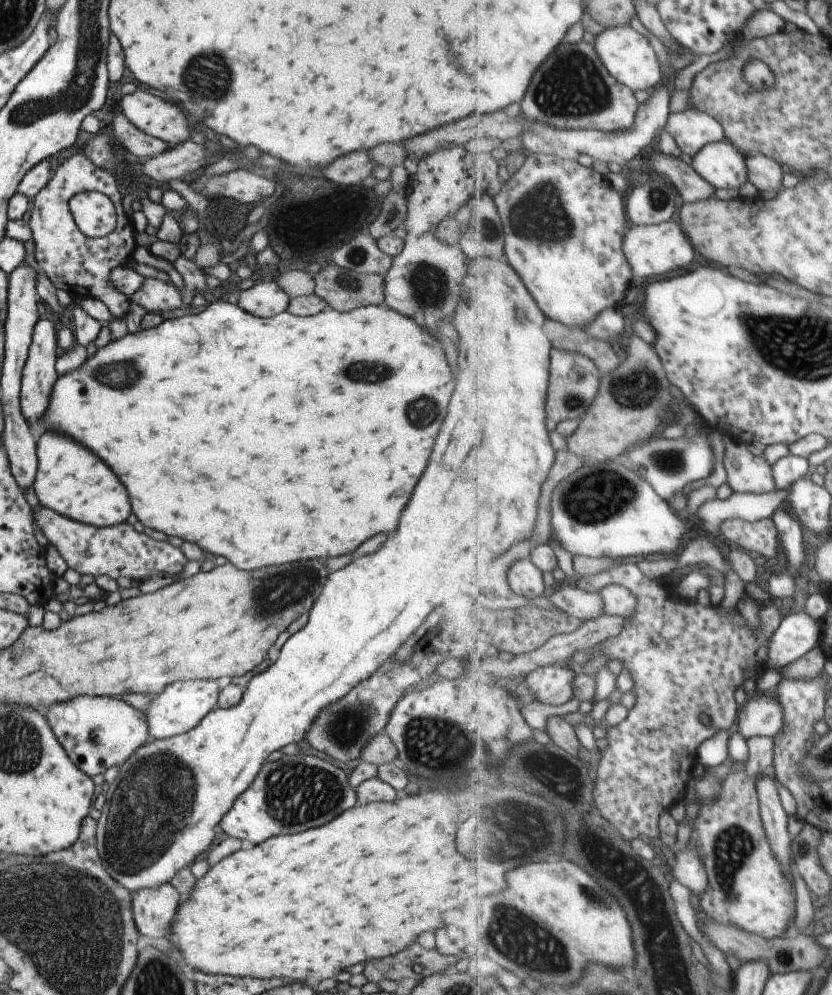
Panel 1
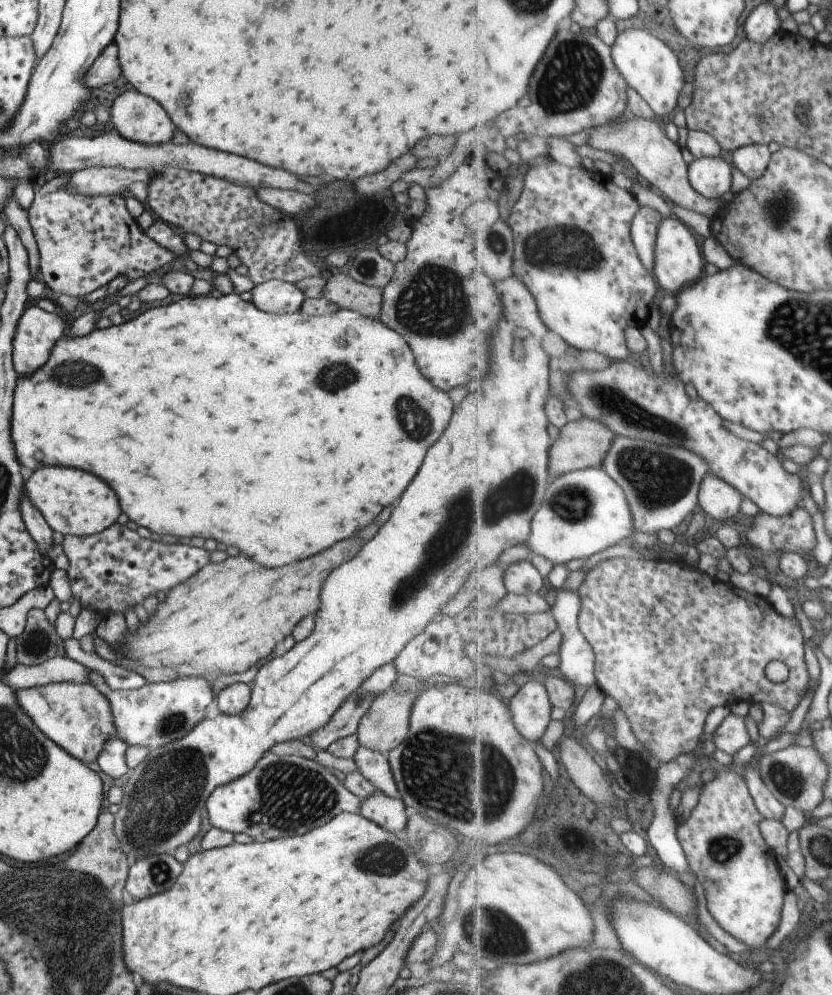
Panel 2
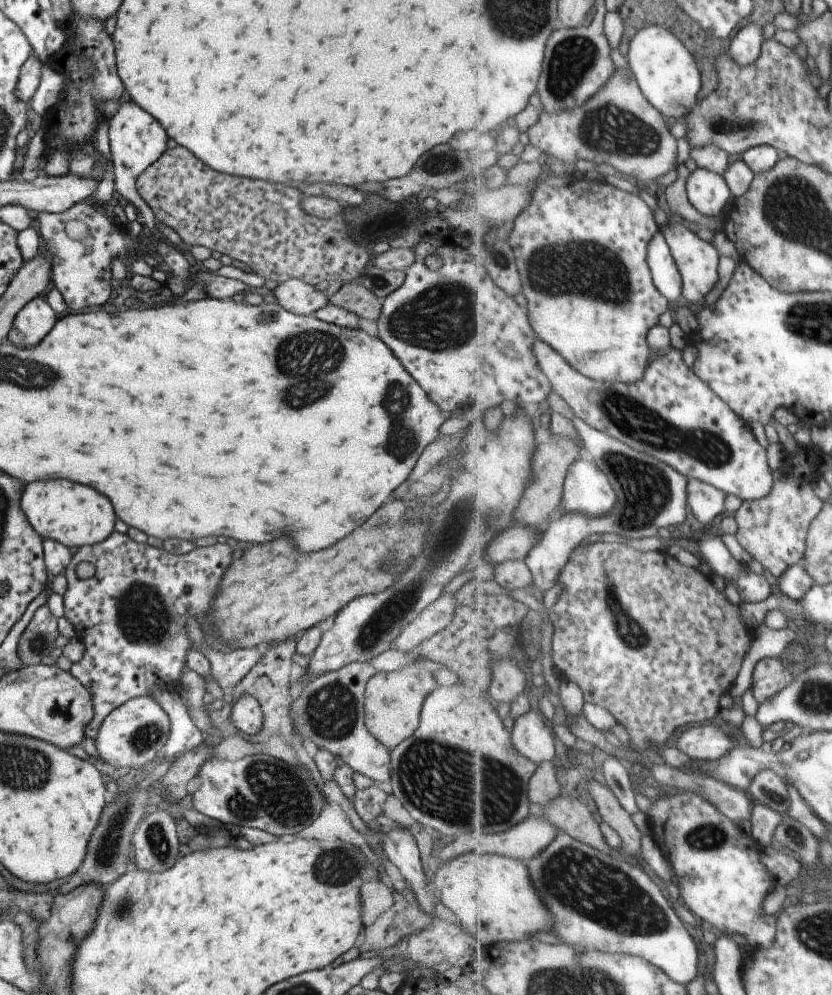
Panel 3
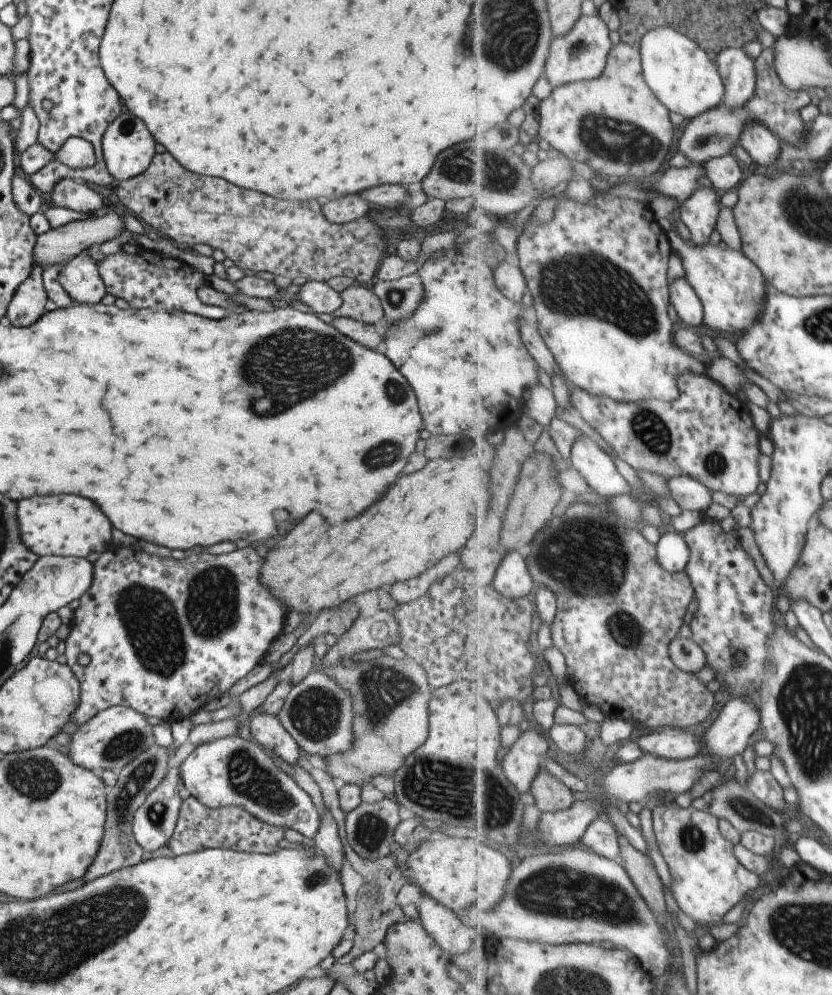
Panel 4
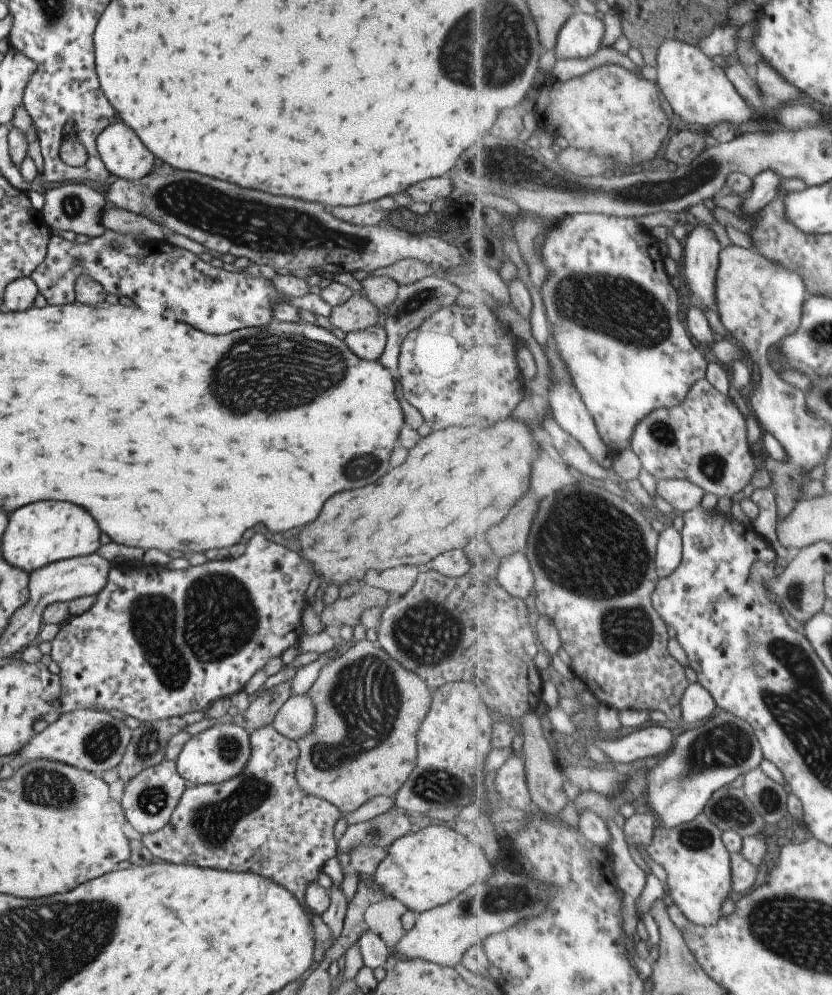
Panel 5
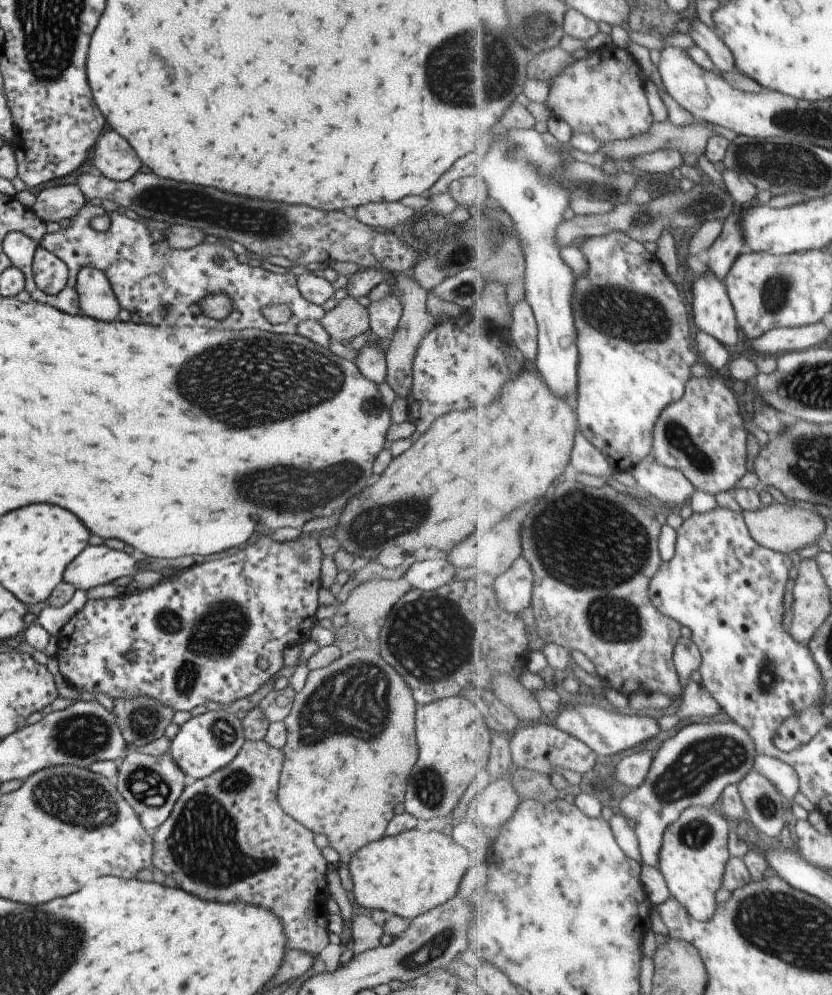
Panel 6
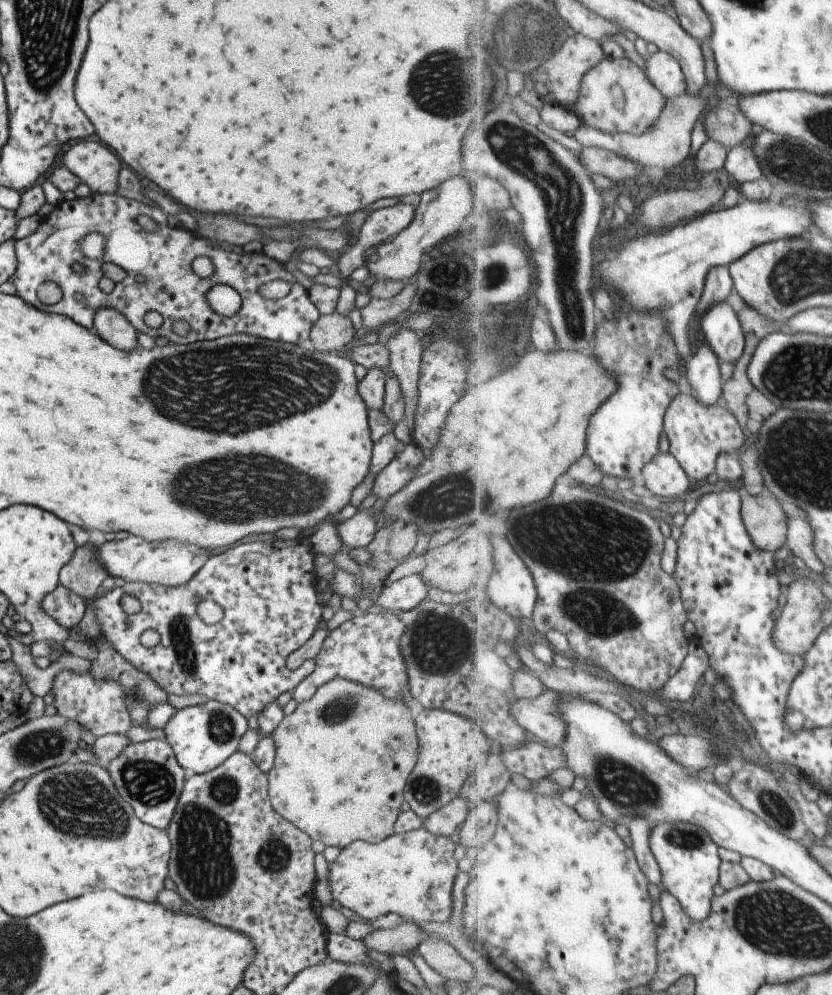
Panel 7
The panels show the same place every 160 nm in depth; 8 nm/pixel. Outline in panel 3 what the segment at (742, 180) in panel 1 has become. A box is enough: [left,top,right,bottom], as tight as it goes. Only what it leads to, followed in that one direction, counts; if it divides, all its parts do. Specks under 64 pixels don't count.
[686,167,733,216]

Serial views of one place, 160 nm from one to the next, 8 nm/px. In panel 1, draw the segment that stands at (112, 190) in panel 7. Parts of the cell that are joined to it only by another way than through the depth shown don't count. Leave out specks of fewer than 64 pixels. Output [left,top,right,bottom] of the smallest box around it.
[115,90,189,147]

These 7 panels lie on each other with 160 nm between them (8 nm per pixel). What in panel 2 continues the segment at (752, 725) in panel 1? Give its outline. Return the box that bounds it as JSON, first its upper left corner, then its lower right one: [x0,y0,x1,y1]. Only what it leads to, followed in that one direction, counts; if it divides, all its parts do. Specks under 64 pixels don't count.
[713,712,754,753]

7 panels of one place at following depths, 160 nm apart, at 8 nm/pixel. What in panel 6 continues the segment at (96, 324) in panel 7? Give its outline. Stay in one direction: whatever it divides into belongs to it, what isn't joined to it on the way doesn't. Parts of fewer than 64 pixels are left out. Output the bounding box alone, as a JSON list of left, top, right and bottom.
[76,267,120,320]

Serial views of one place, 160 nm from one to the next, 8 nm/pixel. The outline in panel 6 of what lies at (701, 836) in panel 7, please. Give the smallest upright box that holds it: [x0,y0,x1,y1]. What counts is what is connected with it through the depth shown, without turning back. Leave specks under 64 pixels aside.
[659,807,730,922]

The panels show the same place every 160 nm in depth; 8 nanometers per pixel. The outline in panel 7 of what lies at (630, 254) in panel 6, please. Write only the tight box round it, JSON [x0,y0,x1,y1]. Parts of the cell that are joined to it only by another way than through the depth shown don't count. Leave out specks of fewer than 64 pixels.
[586,298,686,480]

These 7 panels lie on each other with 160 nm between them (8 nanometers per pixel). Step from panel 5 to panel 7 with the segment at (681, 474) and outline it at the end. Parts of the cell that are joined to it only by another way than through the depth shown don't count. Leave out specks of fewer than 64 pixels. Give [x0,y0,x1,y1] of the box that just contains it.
[664,388,747,485]

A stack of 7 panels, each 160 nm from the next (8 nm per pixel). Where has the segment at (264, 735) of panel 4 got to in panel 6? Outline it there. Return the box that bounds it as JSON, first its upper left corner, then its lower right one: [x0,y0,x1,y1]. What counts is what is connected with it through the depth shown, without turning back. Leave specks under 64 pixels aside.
[151,739,333,957]

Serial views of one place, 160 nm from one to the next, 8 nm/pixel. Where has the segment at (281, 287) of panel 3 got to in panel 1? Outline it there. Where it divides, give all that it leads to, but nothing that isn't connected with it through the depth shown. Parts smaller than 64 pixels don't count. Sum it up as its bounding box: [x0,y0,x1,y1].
[236,282,290,317]

